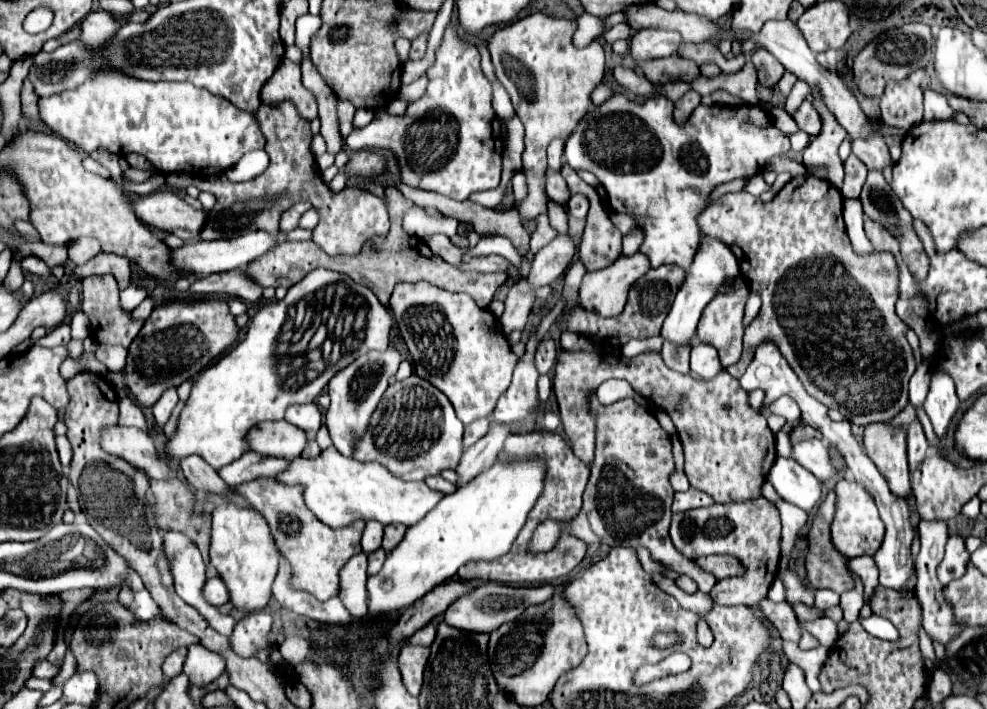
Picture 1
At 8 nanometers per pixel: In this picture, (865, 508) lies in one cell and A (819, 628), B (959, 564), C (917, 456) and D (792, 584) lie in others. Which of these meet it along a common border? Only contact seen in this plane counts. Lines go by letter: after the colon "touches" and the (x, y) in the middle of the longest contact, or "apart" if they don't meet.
A: apart
B: apart
C: apart
D: apart

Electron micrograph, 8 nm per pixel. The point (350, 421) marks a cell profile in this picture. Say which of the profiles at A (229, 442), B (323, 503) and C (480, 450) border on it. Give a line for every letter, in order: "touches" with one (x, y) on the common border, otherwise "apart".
A: touches (354, 361)
B: touches (340, 452)
C: apart

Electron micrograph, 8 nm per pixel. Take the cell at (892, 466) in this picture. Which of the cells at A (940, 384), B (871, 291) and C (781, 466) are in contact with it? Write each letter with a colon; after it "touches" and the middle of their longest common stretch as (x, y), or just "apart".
A: apart
B: touches (878, 421)
C: apart

